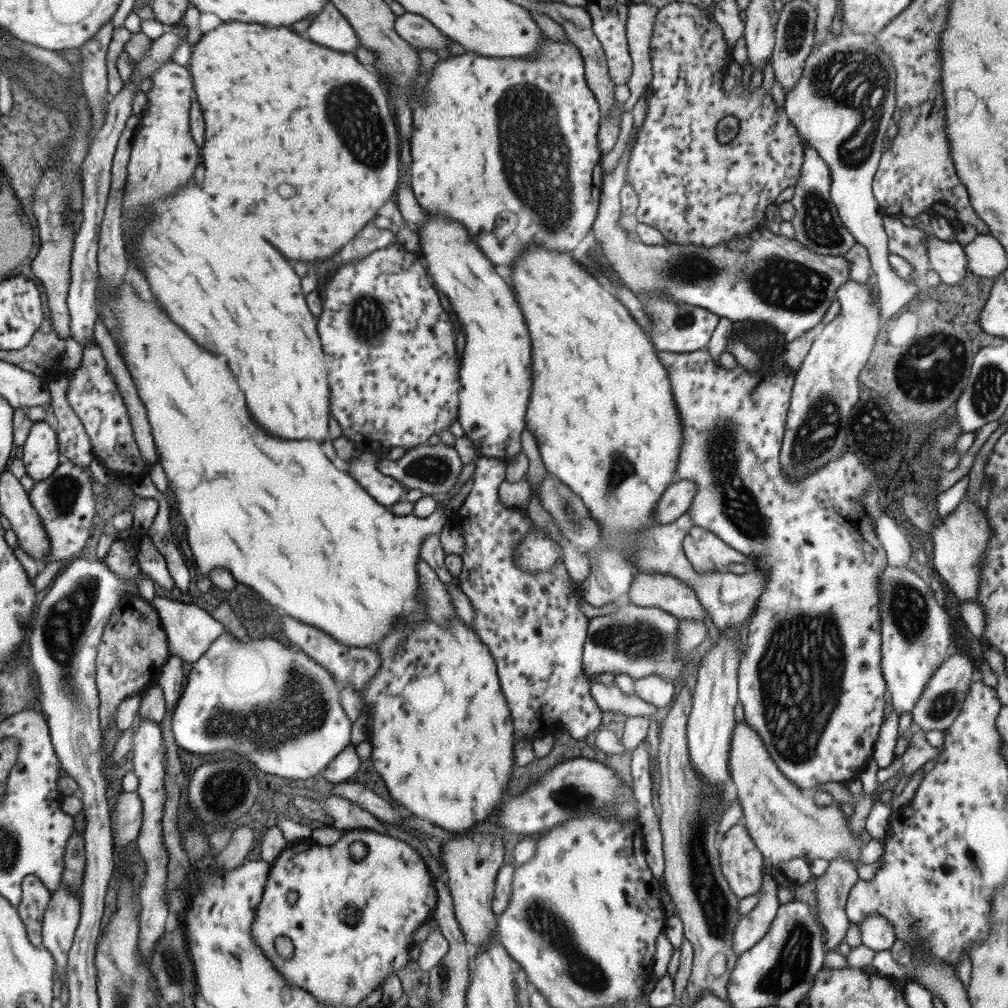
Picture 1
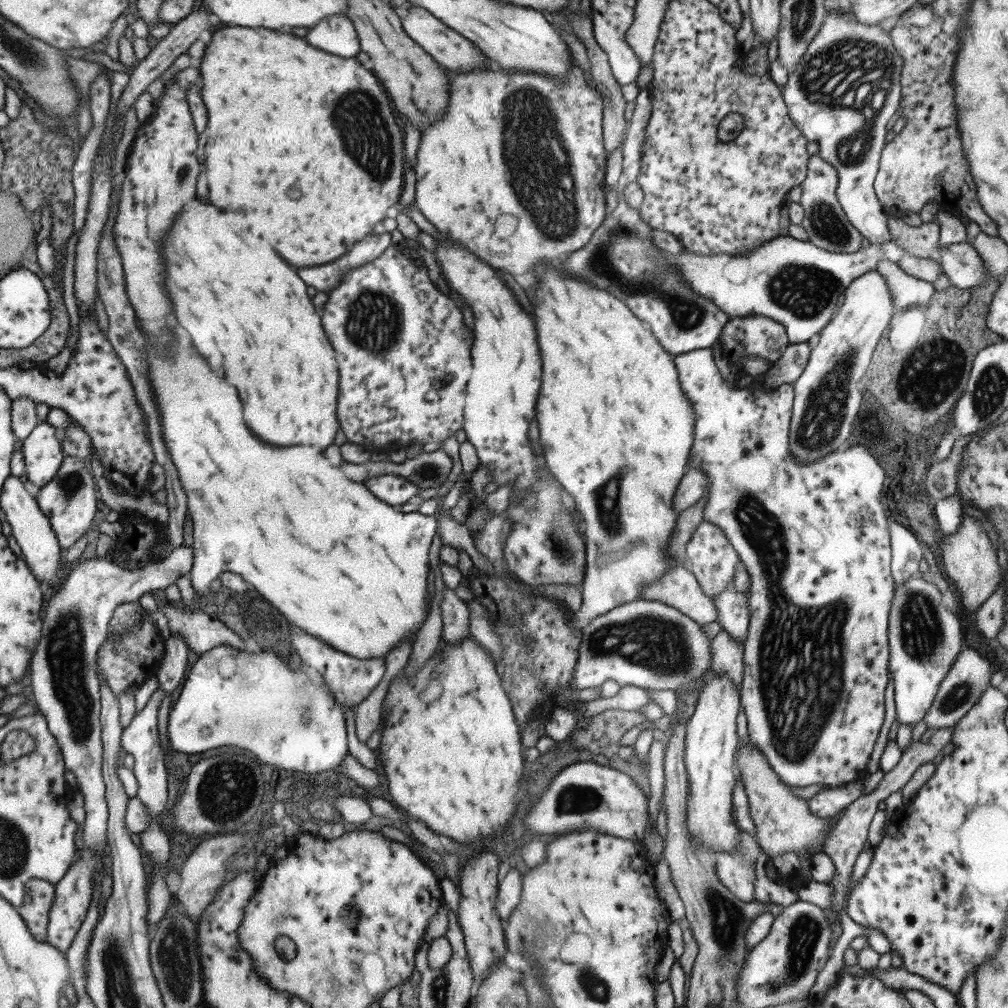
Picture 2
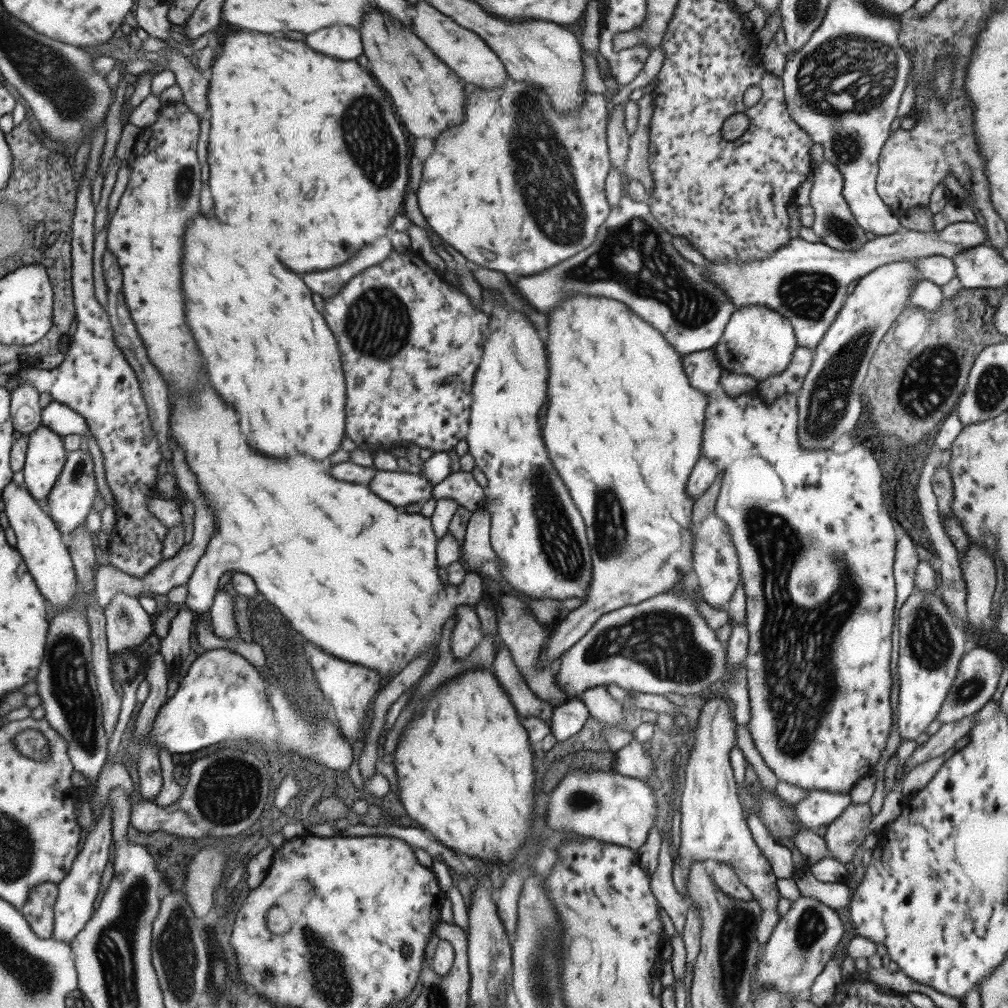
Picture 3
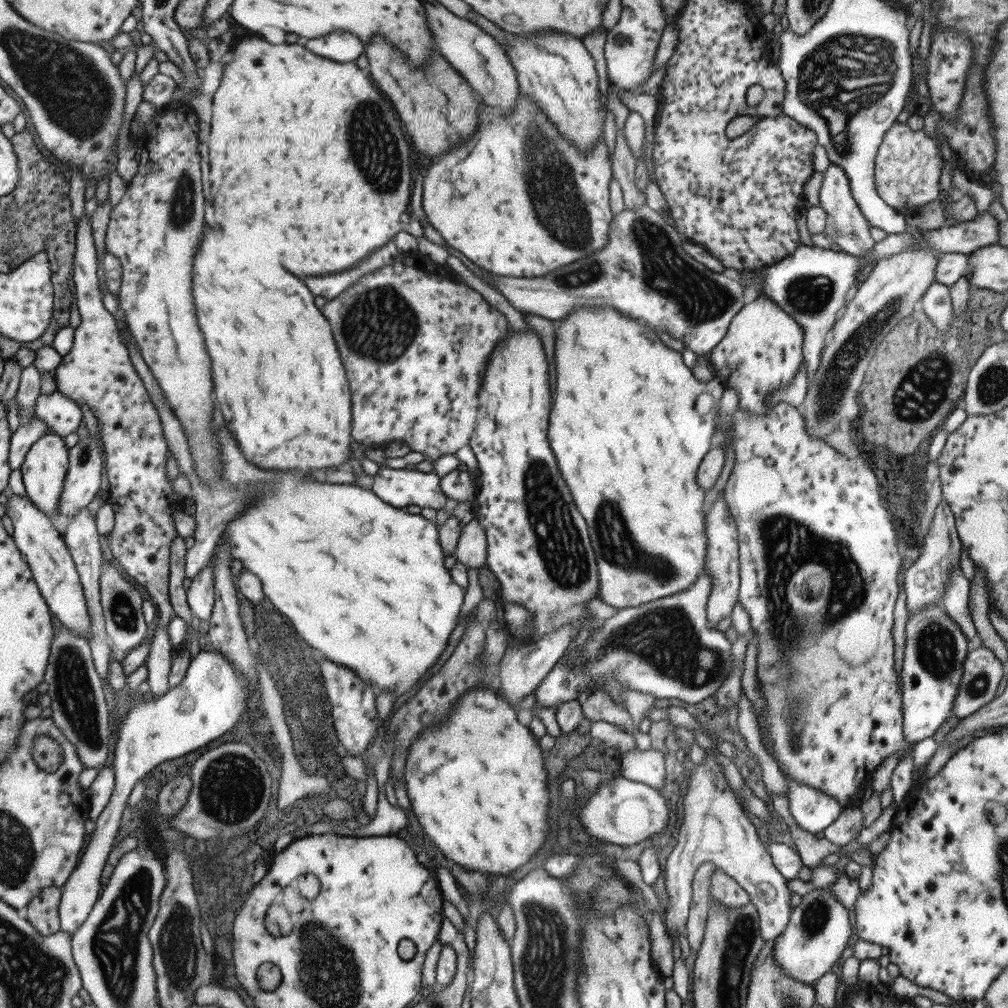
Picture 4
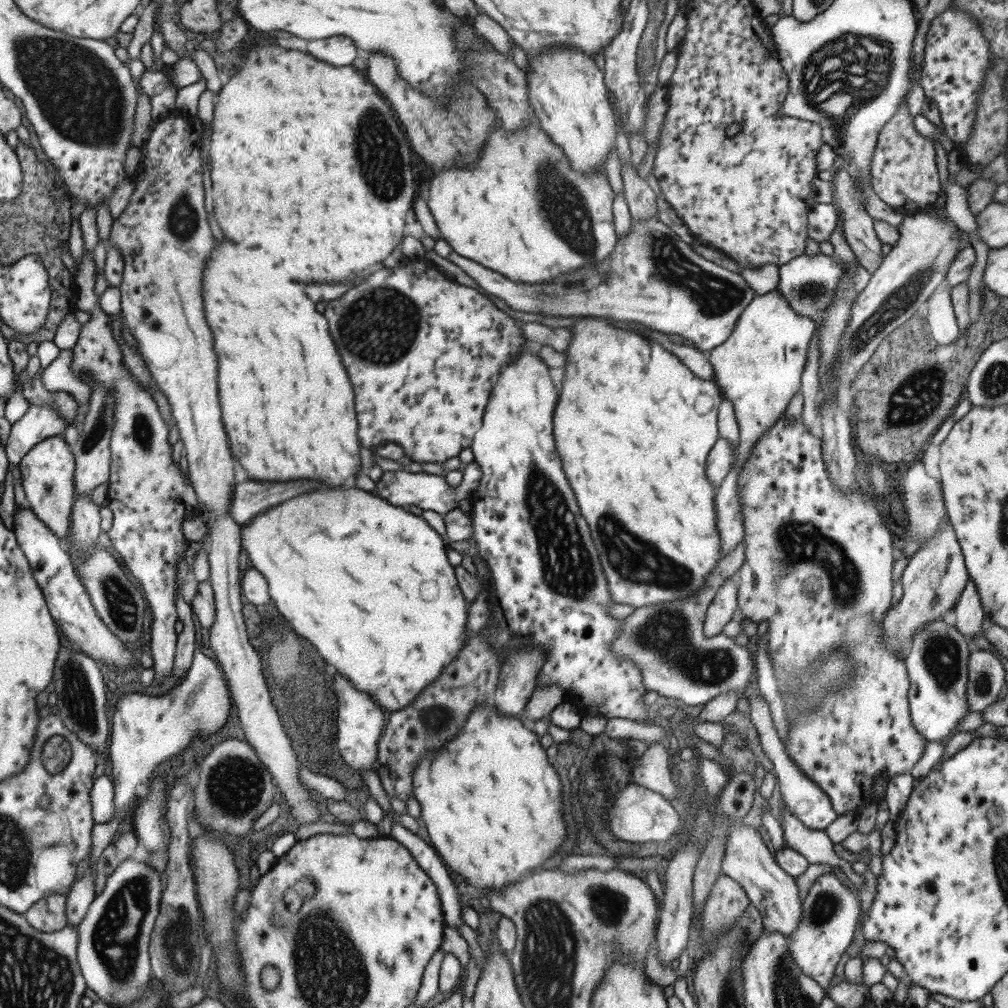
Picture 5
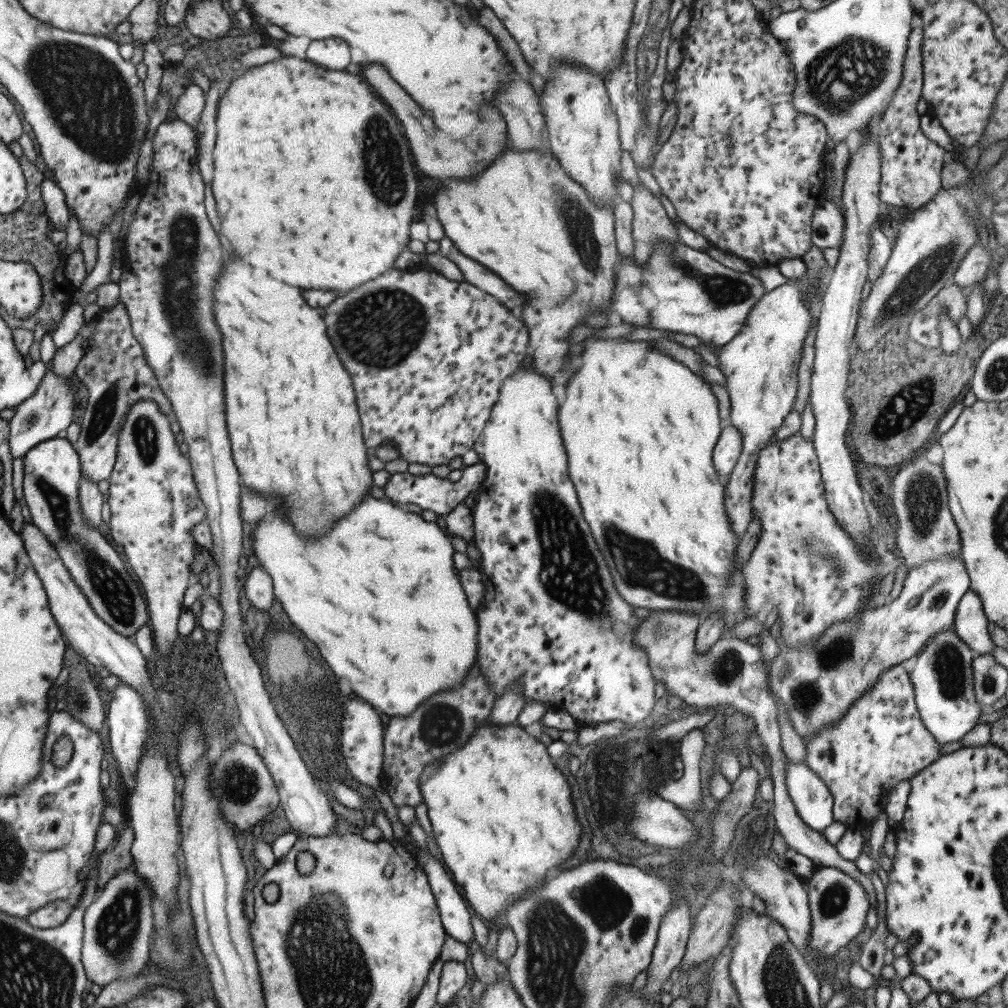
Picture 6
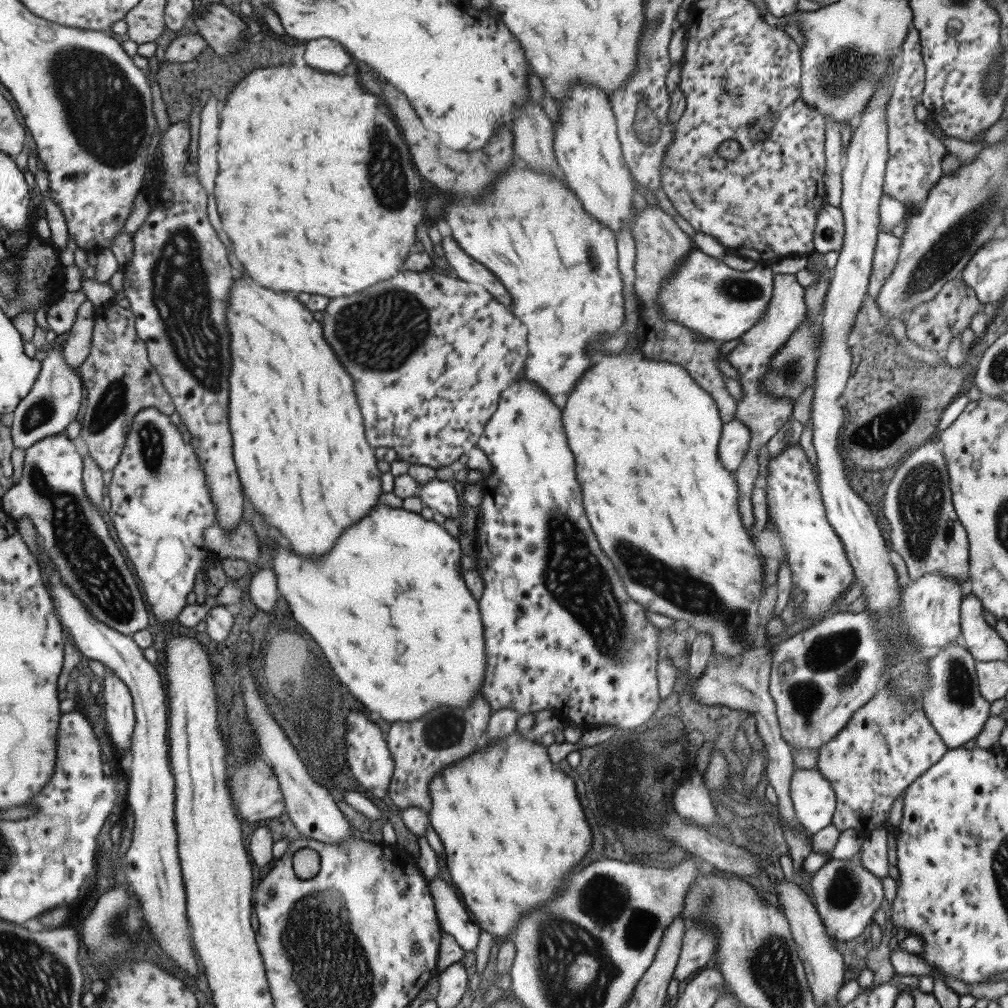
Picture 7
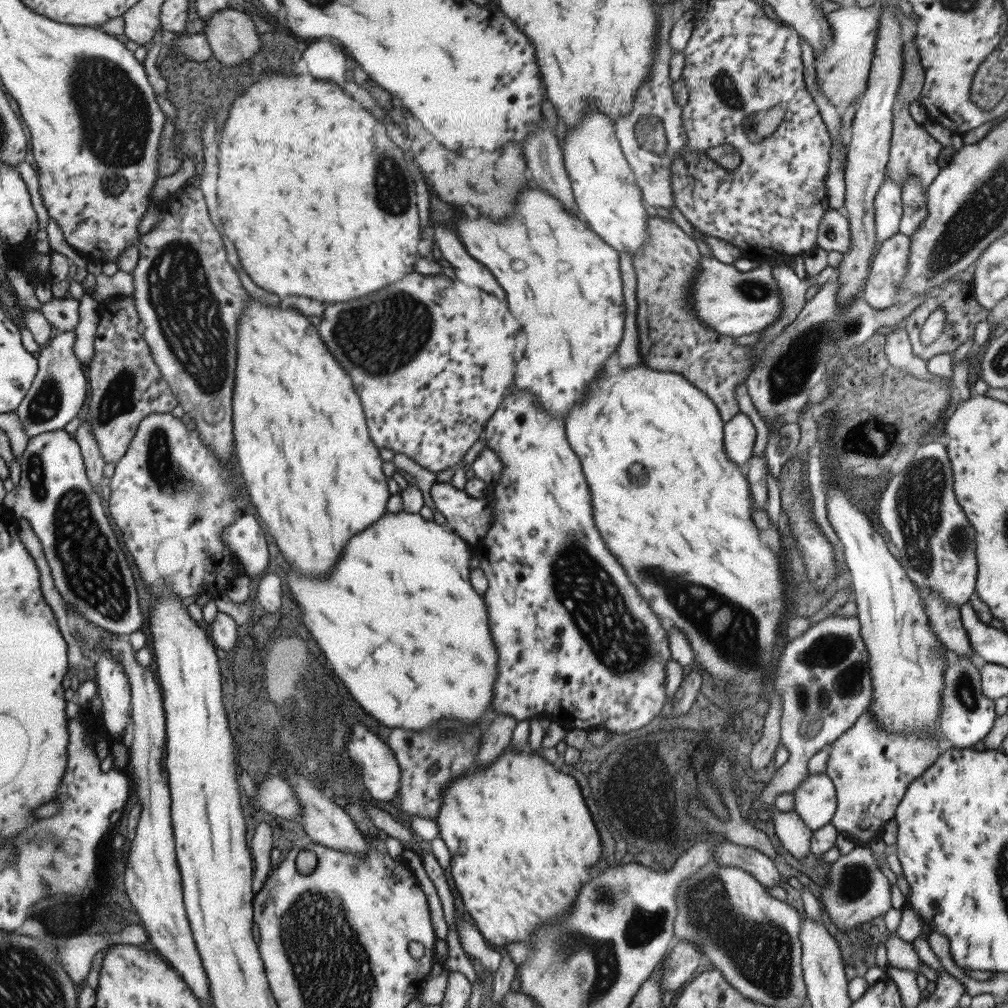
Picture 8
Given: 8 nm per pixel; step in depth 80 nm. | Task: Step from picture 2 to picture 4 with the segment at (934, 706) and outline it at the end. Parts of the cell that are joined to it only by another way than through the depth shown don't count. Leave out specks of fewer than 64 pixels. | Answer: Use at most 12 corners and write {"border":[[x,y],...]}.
{"border":[[988,648],[967,651],[950,710],[993,699],[1003,673]]}

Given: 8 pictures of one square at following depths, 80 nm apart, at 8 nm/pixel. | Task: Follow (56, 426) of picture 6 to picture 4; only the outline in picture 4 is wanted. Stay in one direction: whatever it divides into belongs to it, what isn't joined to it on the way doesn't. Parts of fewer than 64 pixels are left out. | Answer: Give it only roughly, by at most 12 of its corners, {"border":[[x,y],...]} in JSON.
{"border":[[32,418],[11,433],[8,465],[15,470],[28,448],[49,432],[44,420]]}

